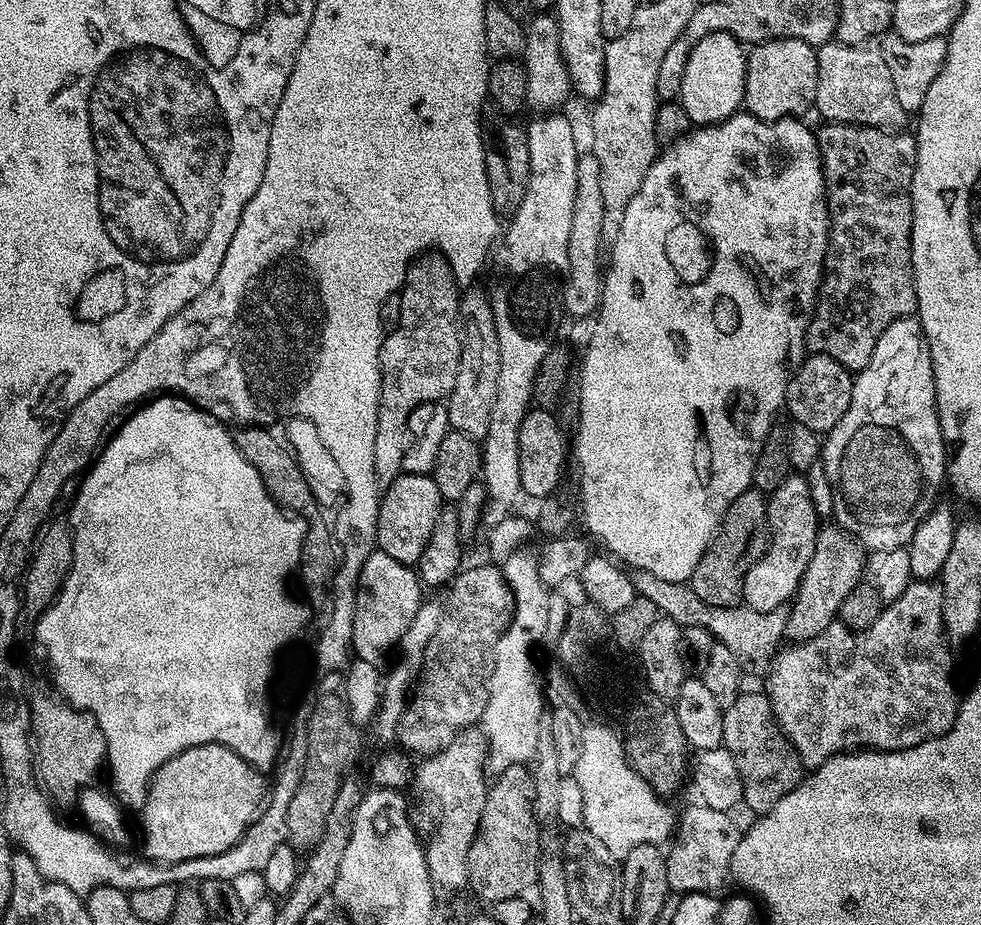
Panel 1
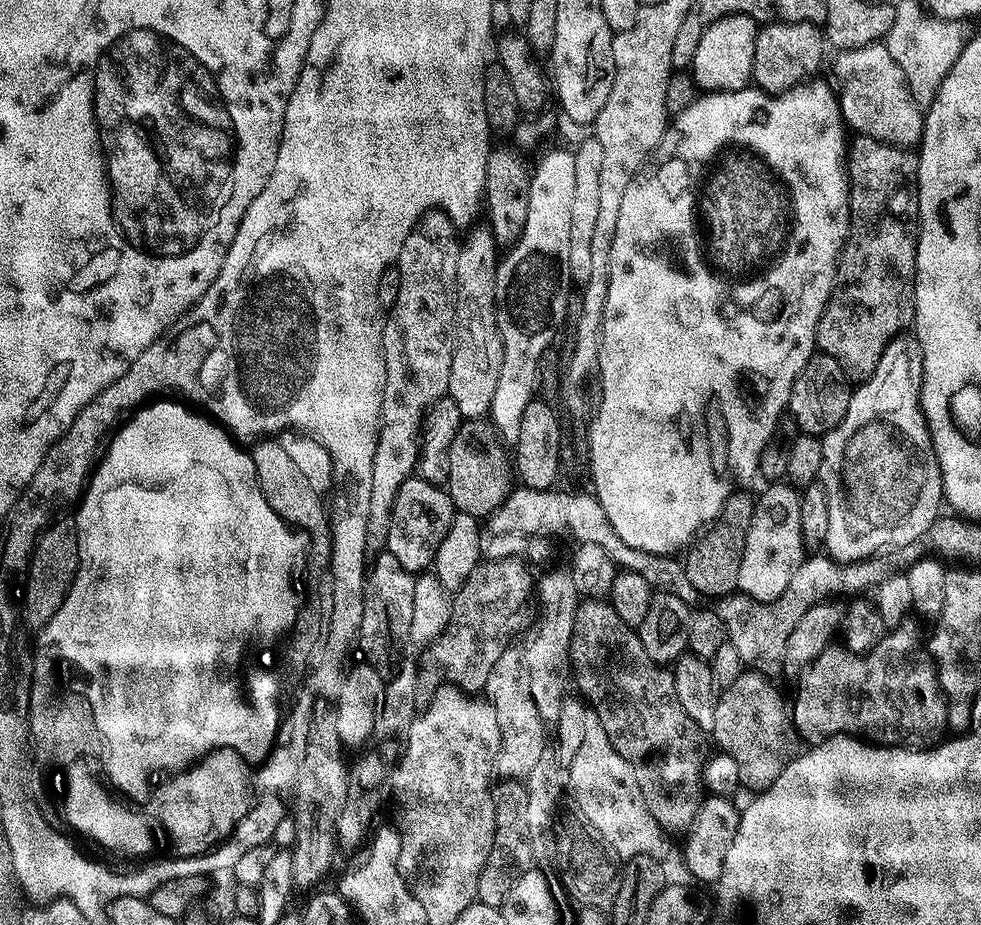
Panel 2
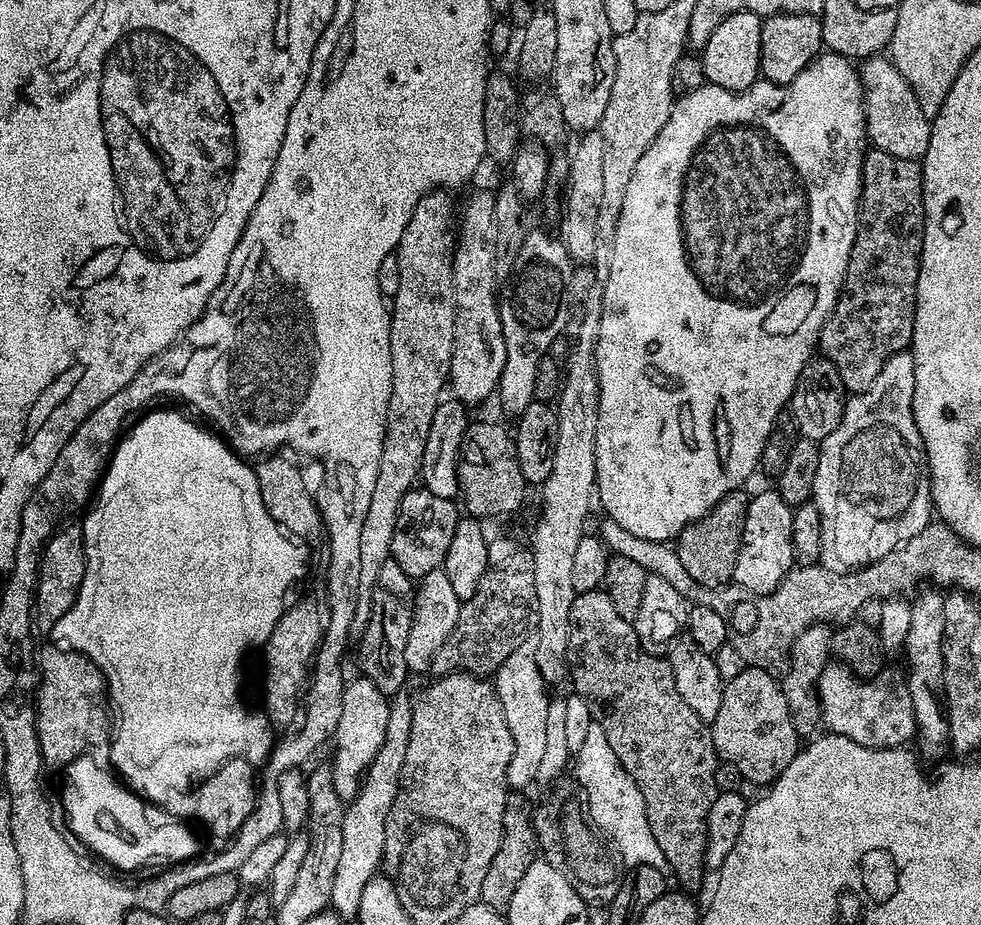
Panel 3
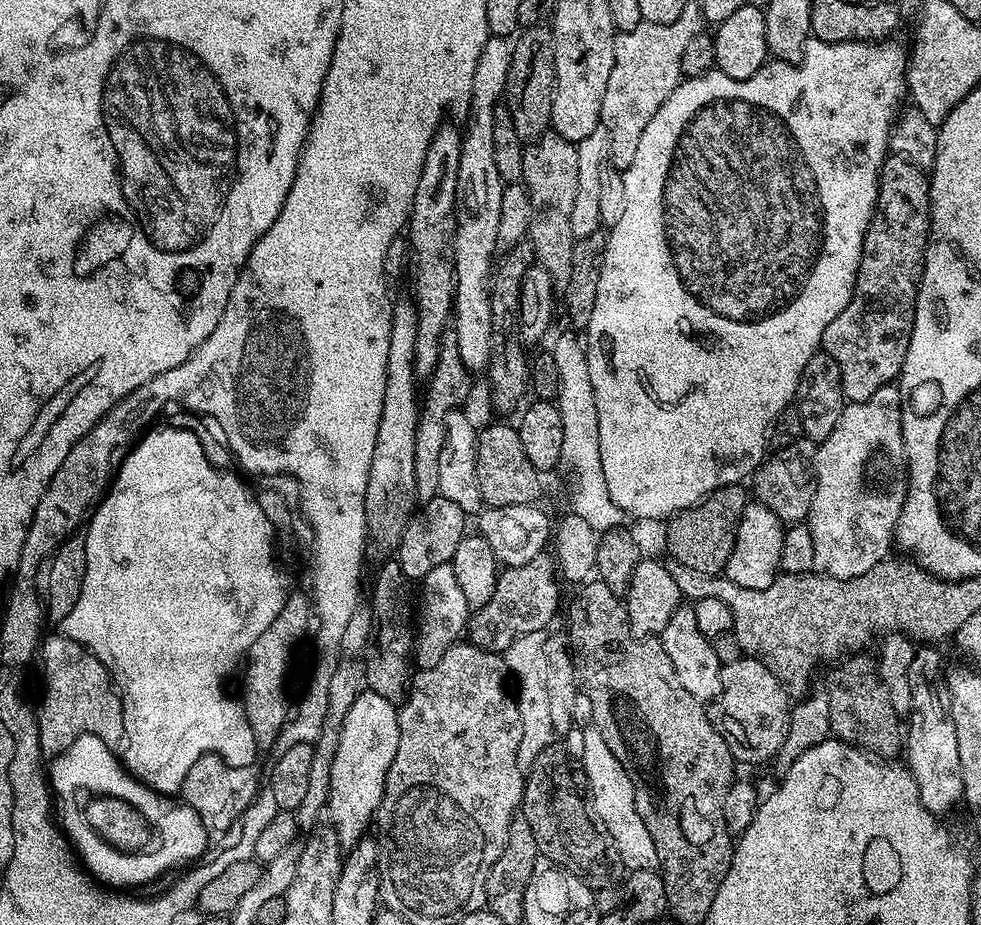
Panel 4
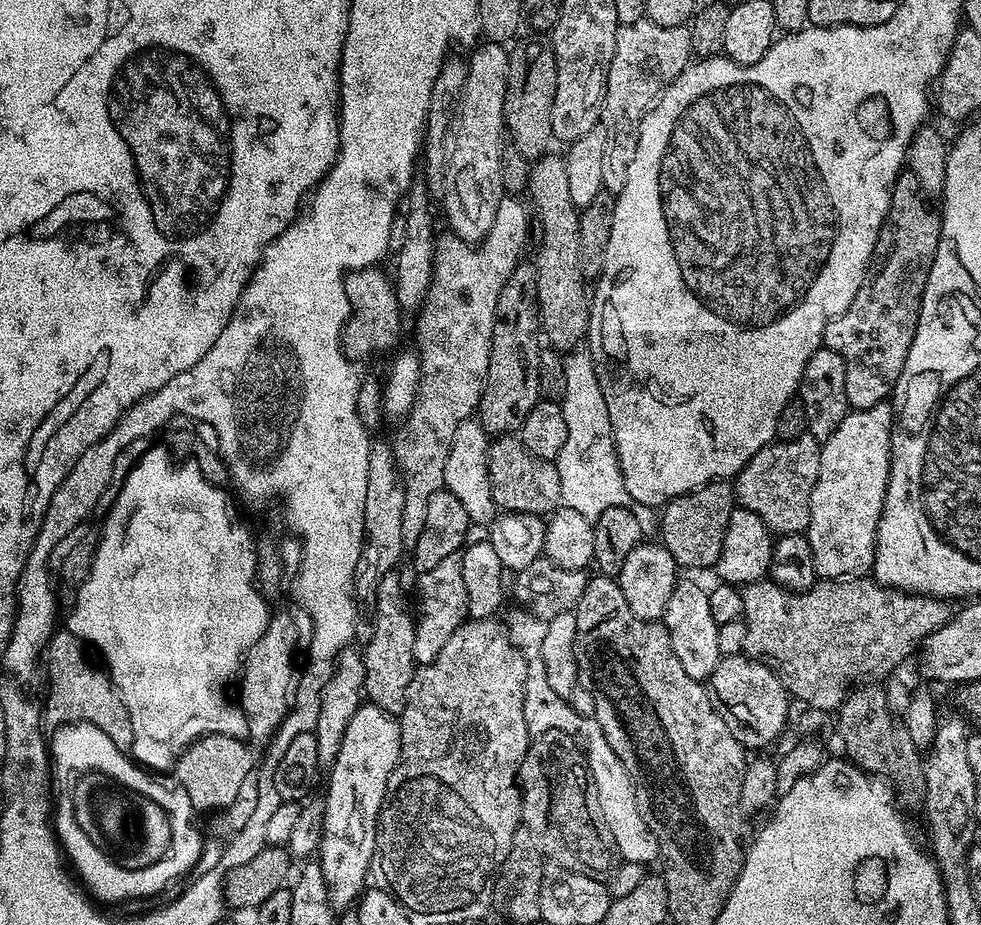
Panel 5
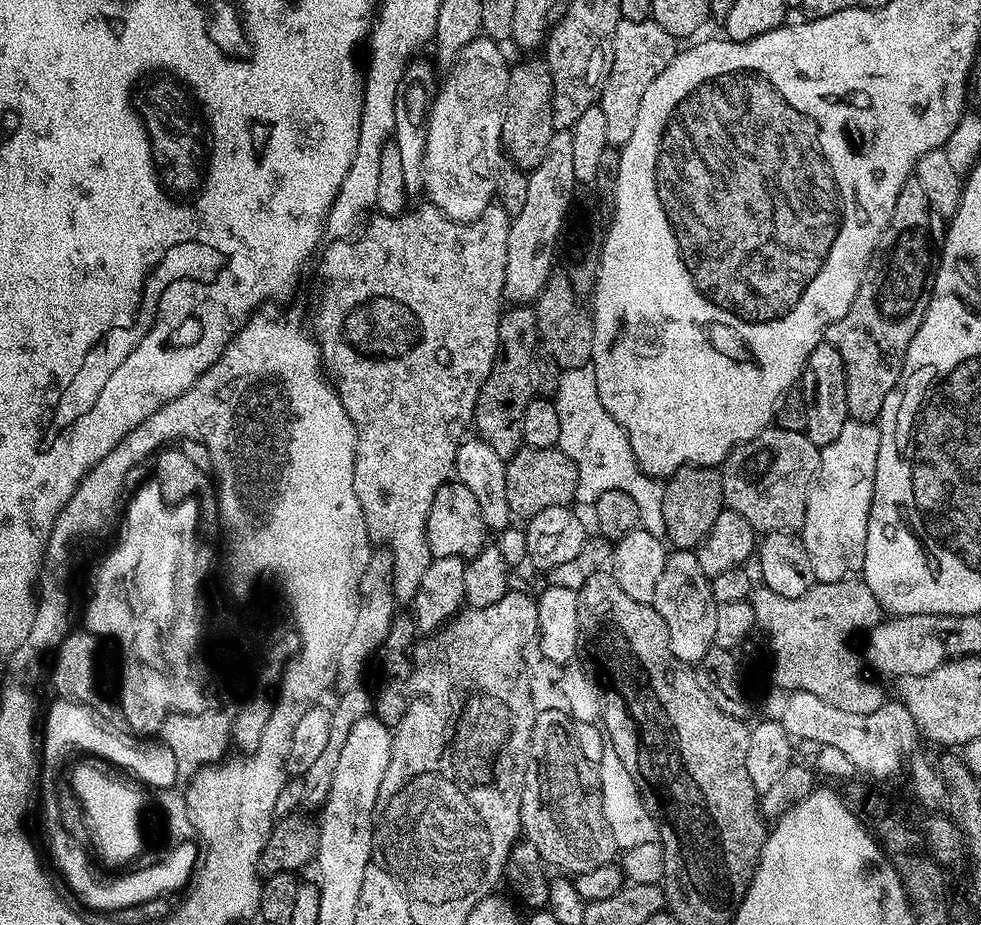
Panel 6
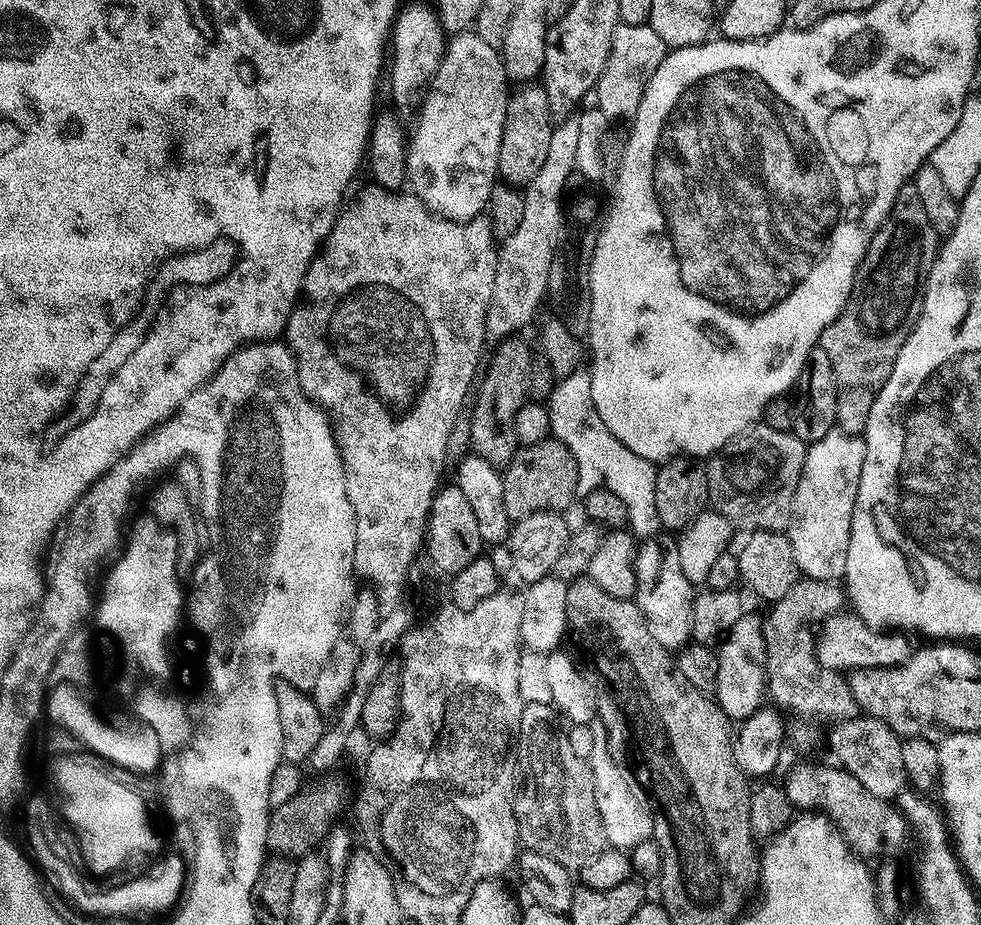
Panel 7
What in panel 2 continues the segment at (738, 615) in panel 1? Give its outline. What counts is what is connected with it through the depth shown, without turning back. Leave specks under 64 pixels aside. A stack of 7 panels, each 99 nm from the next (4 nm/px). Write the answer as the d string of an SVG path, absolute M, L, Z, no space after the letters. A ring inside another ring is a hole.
M820 554L816 564L812 564L812 560L805 558L802 566L798 566L798 570L794 570L794 578L790 578L790 586L786 586L786 590L782 594L782 598L778 598L769 604L763 604L757 600L748 600L745 603L744 616L740 616L736 620L736 636L731 637L731 642L738 654L741 656L741 662L753 672L763 672L765 676L775 677L775 672L782 668L784 664L784 651L786 650L786 638L790 638L790 630L794 630L794 626L798 626L798 618L802 618L802 614L806 614L806 610L810 610L810 606L827 601L829 598L840 598L843 592L852 592L848 594L864 594L867 588L875 589L877 585L884 580L886 569L880 558L869 558L861 560L855 564L841 564L832 559L827 554Z

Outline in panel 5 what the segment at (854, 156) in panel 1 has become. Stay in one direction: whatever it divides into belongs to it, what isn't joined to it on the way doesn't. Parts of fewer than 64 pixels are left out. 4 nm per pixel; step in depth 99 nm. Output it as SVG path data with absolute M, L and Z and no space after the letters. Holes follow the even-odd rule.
M901 171L896 177L888 213L880 227L862 286L858 294L854 294L854 302L850 302L848 309L824 327L823 347L837 352L846 366L846 398L853 409L883 404L893 395L902 366L906 366L906 354L910 354L914 342L922 294L940 241L940 218L937 209L928 205L924 191L926 185L911 171Z

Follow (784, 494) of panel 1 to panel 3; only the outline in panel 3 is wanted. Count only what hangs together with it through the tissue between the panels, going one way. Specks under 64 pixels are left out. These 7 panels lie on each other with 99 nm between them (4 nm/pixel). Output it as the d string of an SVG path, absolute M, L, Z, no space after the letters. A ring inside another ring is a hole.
M776 490L760 492L749 499L738 562L732 575L735 587L743 588L753 596L765 596L780 585L782 578L786 578L796 559L792 541L793 511L793 505L787 504Z

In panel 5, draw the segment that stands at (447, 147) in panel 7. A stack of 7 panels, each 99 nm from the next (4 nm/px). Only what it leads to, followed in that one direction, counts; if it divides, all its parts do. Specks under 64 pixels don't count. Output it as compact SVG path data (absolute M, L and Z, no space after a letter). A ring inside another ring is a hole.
M484 42L481 48L471 49L472 57L467 57L468 77L464 83L464 91L460 93L458 105L458 131L455 133L456 146L452 149L452 157L448 163L447 183L450 192L456 195L456 204L460 207L460 216L452 220L455 235L462 240L479 242L490 230L494 222L494 214L498 210L500 197L505 195L506 189L500 177L500 154L502 141L506 136L504 126L504 103L506 102L506 86L508 85L508 53L504 44Z

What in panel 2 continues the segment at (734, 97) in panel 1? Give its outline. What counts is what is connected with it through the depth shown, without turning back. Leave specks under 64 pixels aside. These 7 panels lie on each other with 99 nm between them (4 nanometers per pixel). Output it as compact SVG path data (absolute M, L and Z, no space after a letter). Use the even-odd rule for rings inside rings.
M723 16L718 22L705 30L702 38L698 38L698 50L694 50L690 75L693 85L700 88L701 93L717 94L721 92L737 92L752 84L754 70L754 42L758 26L745 16Z

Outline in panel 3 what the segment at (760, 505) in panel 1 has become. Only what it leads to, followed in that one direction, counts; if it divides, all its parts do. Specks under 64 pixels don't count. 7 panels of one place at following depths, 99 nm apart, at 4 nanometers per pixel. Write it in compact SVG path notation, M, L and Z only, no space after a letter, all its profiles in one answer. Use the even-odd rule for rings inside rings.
M744 490L726 494L708 513L688 524L676 537L674 549L682 560L682 566L702 586L718 589L733 583L732 575L738 562L749 499L749 493L744 493Z

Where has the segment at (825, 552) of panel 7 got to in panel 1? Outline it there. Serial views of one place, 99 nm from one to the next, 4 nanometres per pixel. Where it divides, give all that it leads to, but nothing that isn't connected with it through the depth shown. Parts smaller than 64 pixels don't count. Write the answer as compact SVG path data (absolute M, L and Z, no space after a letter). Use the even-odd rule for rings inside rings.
M915 315L907 316L896 320L878 338L878 346L874 346L874 354L865 368L855 373L852 385L852 397L850 398L850 410L842 414L842 422L834 426L832 431L827 433L822 444L822 467L830 478L830 486L834 490L834 520L841 528L844 528L851 536L855 536L865 549L880 548L889 550L891 548L902 548L911 540L912 535L924 520L929 510L937 503L936 495L940 492L940 483L943 485L946 480L946 445L944 435L940 429L940 419L936 413L936 383L934 382L934 366L928 340L919 319Z

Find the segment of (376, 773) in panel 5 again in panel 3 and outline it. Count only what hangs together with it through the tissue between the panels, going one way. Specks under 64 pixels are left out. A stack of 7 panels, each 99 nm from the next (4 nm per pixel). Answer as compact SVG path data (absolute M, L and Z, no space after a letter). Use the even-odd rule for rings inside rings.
M349 679L344 685L342 718L338 718L338 730L334 737L336 757L330 761L330 767L334 788L345 802L360 791L360 779L364 777L364 771L370 766L370 762L374 762L374 754L382 750L382 742L386 738L388 701L389 697L383 696L378 686L374 686L374 682L369 680Z

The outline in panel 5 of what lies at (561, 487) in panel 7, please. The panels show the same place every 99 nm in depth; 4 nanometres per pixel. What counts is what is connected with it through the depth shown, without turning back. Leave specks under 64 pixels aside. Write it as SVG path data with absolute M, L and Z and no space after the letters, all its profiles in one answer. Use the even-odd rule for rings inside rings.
M500 434L488 446L488 473L497 509L548 514L561 503L560 475L555 463L530 454L512 434Z

